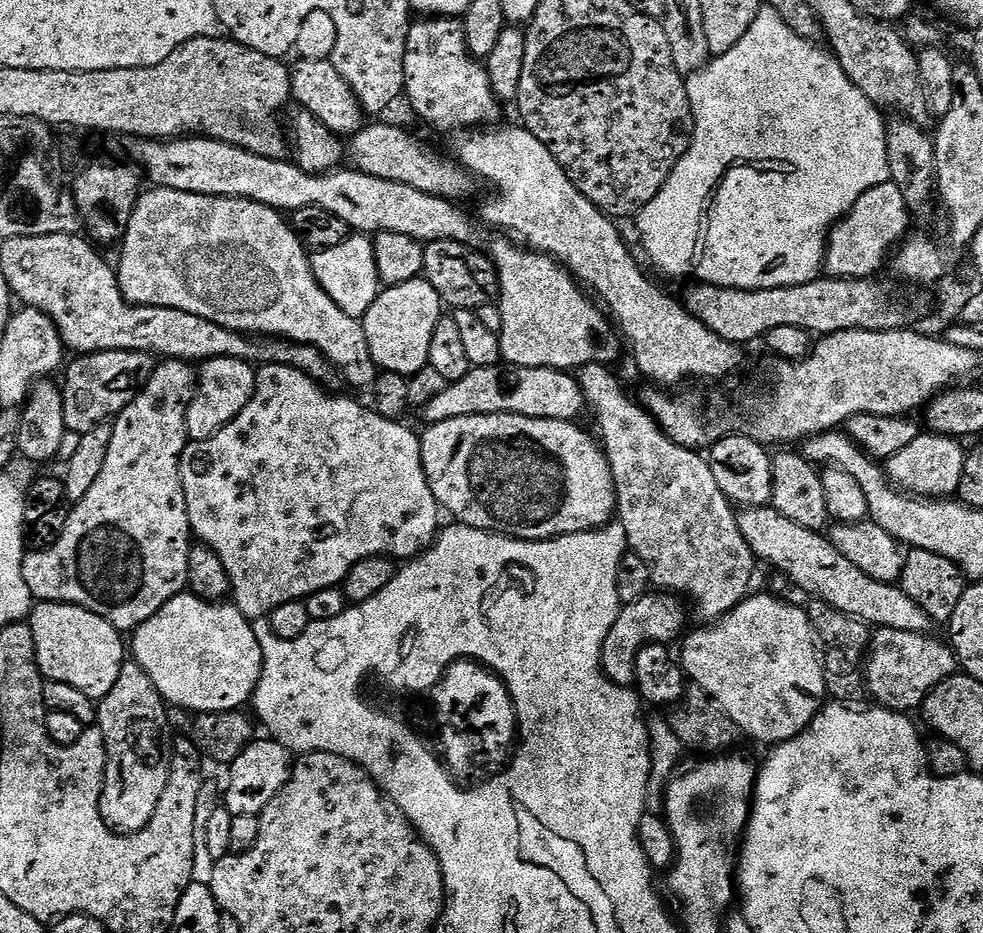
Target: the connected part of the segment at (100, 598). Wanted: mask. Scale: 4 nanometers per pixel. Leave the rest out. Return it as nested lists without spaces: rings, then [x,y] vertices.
[[[165,359],[163,362],[157,363],[150,382],[146,382],[146,386],[138,394],[138,398],[134,398],[134,402],[130,402],[130,406],[126,406],[126,410],[122,410],[120,415],[115,417],[112,424],[110,451],[107,452],[106,462],[102,465],[102,474],[98,474],[94,486],[90,486],[86,498],[75,501],[58,542],[54,542],[49,548],[29,551],[24,557],[22,578],[26,578],[26,586],[30,586],[30,594],[37,601],[49,604],[77,604],[102,618],[106,618],[106,622],[114,625],[121,634],[131,634],[136,631],[138,626],[142,626],[150,618],[154,618],[173,598],[187,589],[188,559],[194,537],[190,526],[190,514],[186,510],[186,494],[180,477],[180,459],[184,453],[184,447],[190,442],[188,439],[188,406],[192,403],[192,397],[196,395],[197,383],[197,369],[189,361]]]

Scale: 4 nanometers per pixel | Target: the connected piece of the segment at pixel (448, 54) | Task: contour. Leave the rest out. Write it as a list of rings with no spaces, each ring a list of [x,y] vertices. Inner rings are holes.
[[[451,16],[420,18],[409,23],[406,38],[406,58],[404,59],[404,90],[412,108],[428,124],[441,128],[444,132],[476,130],[481,126],[492,126],[500,116],[501,101],[496,99],[490,86],[487,67],[477,57],[470,54],[464,37],[464,21]]]

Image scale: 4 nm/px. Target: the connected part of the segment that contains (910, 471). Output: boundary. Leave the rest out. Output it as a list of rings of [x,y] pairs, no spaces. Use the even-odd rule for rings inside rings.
[[[931,430],[925,431],[910,446],[898,450],[886,461],[886,475],[901,493],[921,498],[952,498],[956,496],[958,482],[962,482],[962,466],[966,448],[957,437],[940,436]]]

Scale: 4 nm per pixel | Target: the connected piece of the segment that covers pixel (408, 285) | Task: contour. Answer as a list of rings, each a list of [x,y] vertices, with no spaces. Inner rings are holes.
[[[421,278],[385,287],[362,317],[366,342],[377,369],[411,378],[429,367],[430,338],[434,338],[434,326],[438,326],[441,315],[440,295],[428,280]]]

